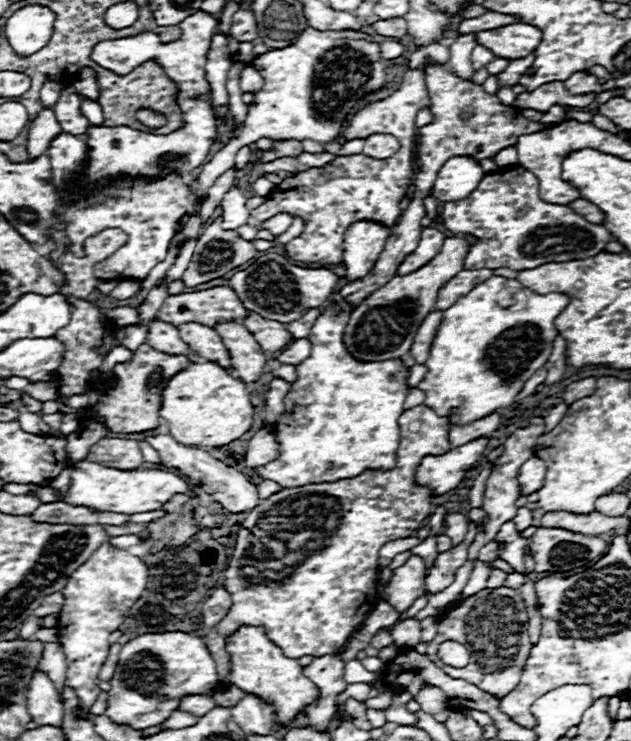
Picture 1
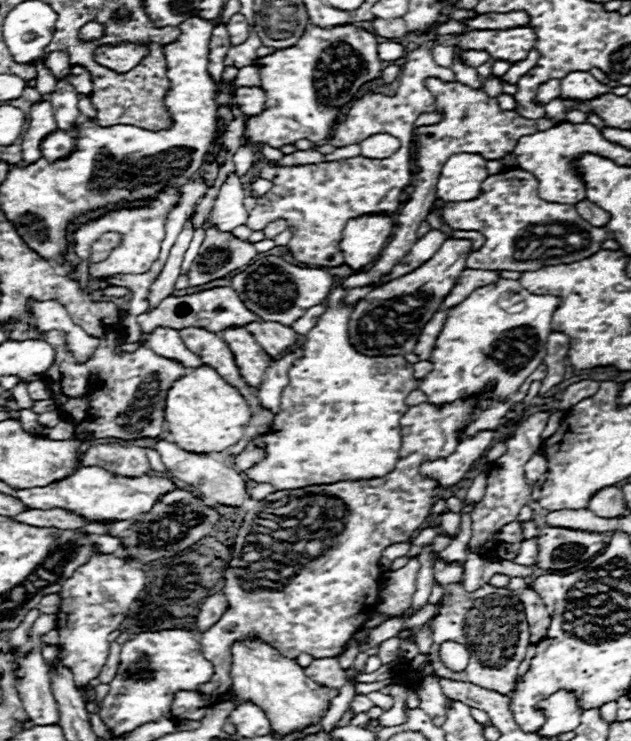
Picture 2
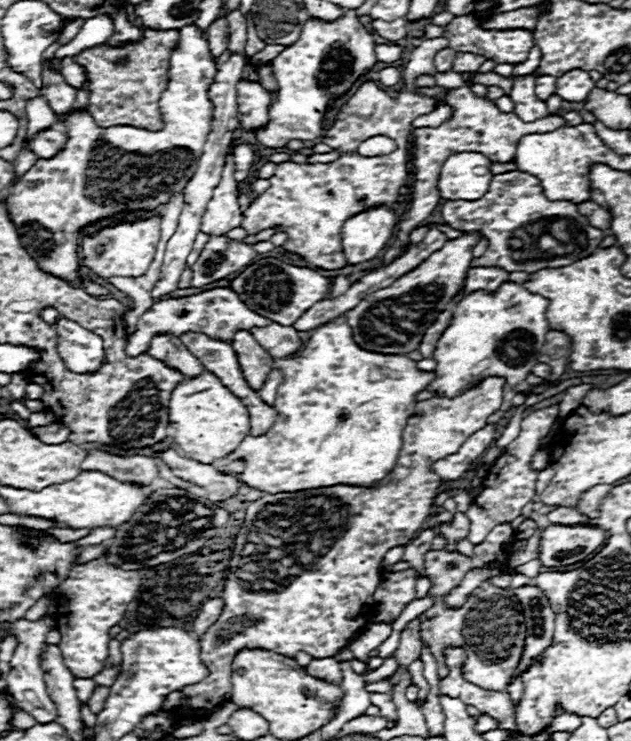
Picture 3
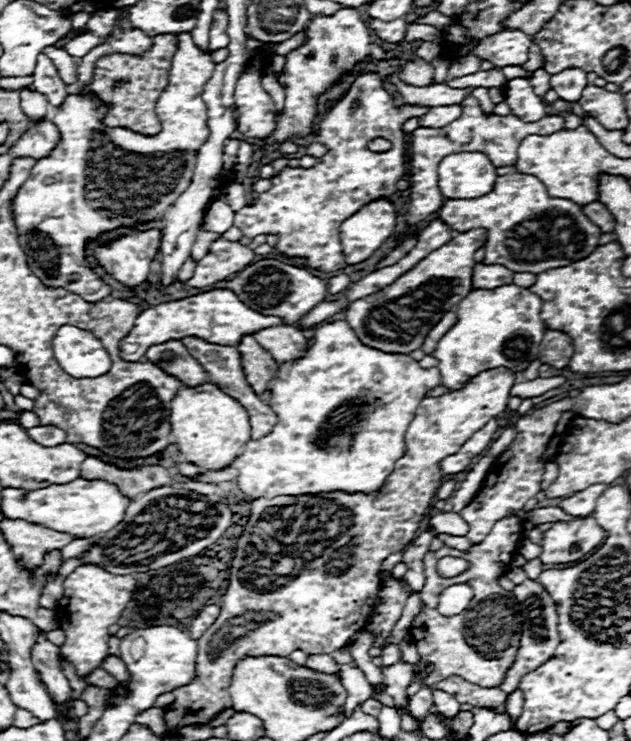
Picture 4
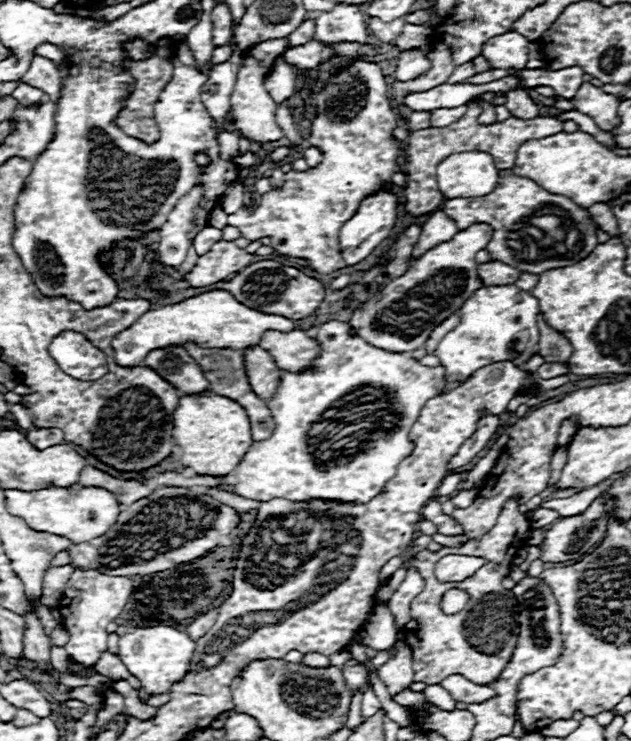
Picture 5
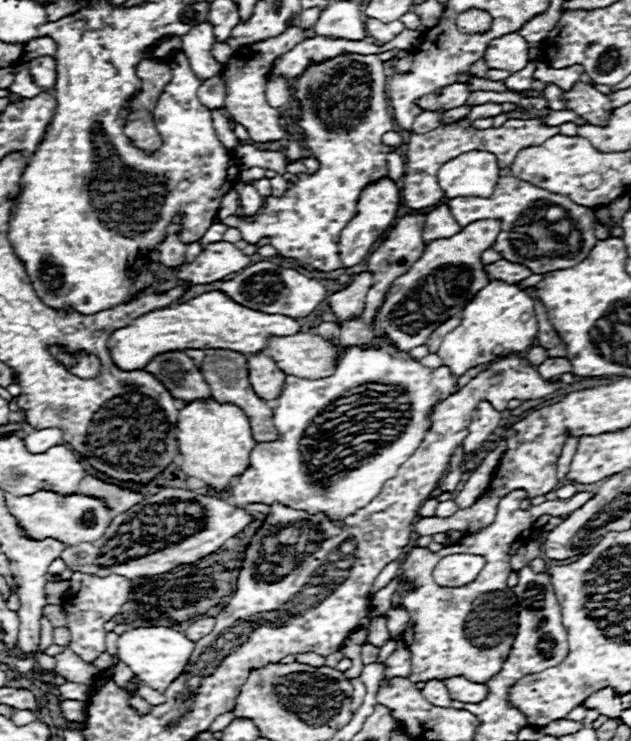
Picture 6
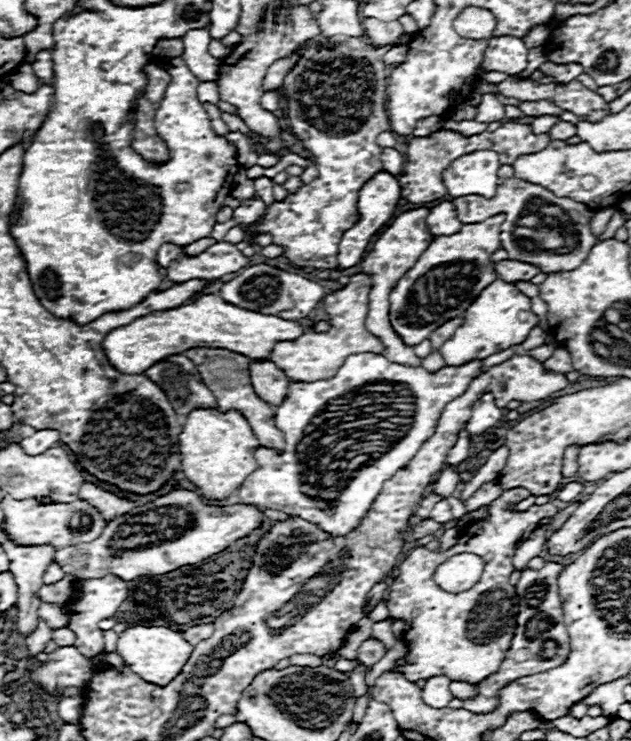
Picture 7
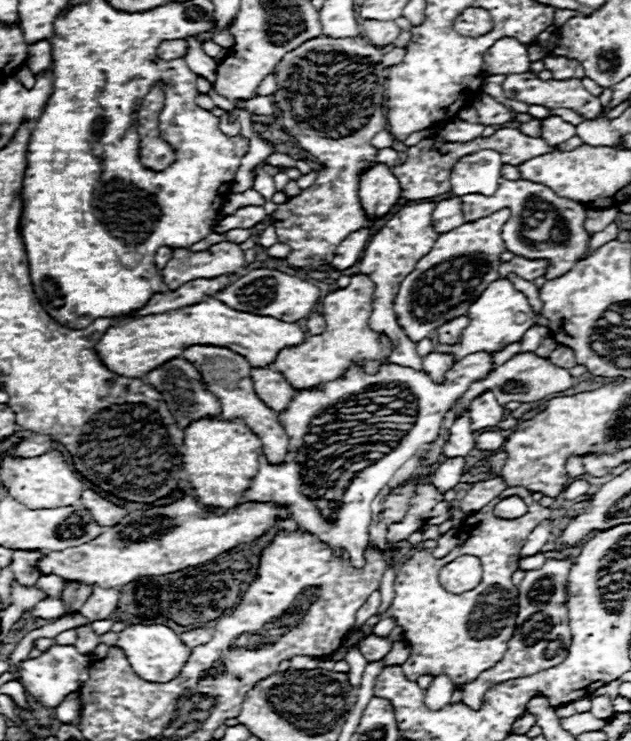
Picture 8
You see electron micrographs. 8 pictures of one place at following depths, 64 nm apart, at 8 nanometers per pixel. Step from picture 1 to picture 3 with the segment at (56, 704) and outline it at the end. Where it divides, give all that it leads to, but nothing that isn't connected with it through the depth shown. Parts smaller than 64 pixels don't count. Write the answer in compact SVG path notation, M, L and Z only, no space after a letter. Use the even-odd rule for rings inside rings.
M26 618L16 620L16 622L4 622L2 630L6 632L6 636L14 634L16 640L18 640L18 646L16 646L14 656L10 660L10 674L8 674L8 690L14 696L16 704L22 710L26 710L30 716L34 716L36 722L40 722L40 724L56 720L56 706L48 696L48 688L46 688L44 674L42 674L42 668L40 668L40 652L46 646L44 638L50 630L54 630L54 626L50 624L50 618L40 618L38 622L30 622Z

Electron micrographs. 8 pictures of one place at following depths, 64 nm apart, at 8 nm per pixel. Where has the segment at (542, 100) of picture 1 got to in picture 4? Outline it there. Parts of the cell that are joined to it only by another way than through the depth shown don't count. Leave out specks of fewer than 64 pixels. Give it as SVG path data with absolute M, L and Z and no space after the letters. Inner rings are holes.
M538 70L538 72L534 72L532 86L534 86L534 92L536 92L538 96L544 96L544 92L546 92L546 90L550 90L548 78L550 78L550 74L546 74L544 70Z

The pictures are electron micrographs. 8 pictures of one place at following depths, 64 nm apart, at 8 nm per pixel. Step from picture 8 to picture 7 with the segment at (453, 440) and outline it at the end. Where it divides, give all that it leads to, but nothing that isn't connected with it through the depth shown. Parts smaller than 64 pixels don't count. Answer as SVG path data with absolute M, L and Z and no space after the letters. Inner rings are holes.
M462 428L462 430L458 432L458 440L456 440L456 444L448 450L448 458L446 458L446 462L448 462L450 466L458 466L462 460L468 458L470 444L472 444L470 434L468 434L466 428Z

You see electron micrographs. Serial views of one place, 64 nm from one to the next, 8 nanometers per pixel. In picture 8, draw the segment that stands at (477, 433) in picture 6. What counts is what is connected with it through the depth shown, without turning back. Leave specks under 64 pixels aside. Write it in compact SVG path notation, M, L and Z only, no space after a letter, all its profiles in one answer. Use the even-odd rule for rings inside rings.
M486 390L472 400L470 418L472 418L474 430L484 430L490 424L498 424L504 420L504 406L496 402L492 390Z

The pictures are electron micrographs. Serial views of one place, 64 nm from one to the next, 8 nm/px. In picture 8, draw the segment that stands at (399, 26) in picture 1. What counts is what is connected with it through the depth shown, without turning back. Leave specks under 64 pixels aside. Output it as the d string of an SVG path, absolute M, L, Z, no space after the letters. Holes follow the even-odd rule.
M362 22L362 36L366 36L372 46L388 46L398 34L400 28L394 22Z

